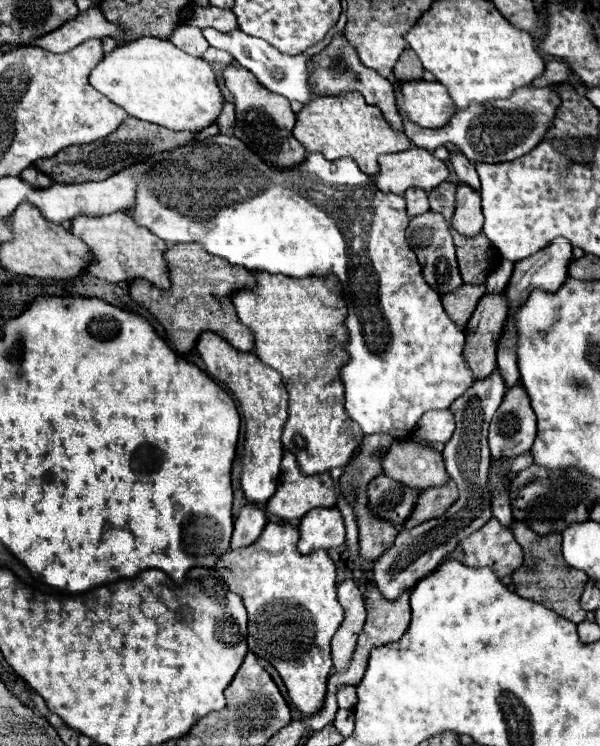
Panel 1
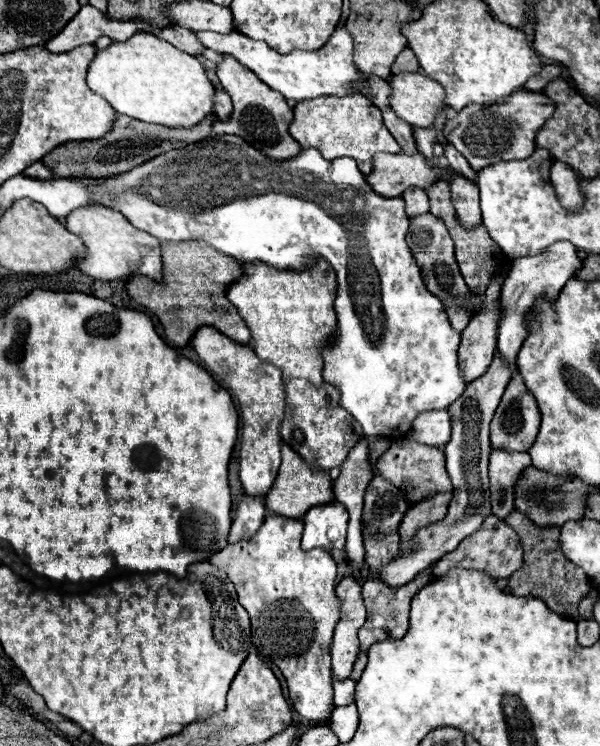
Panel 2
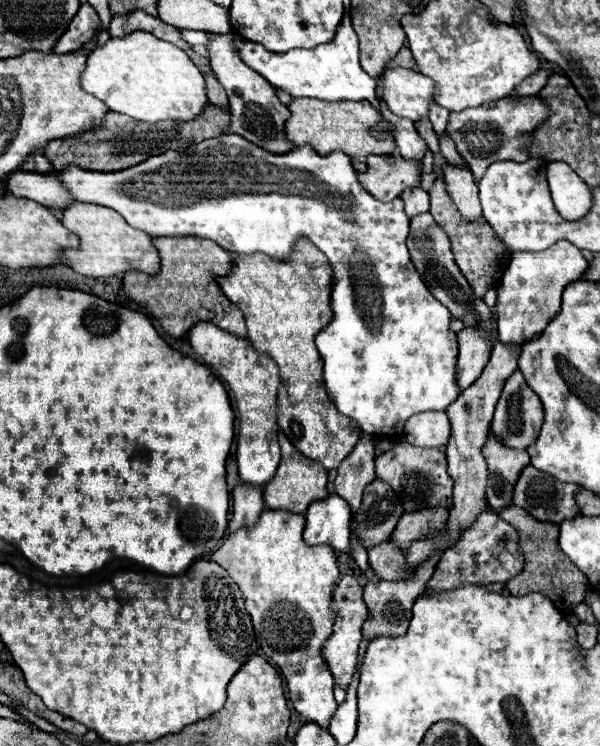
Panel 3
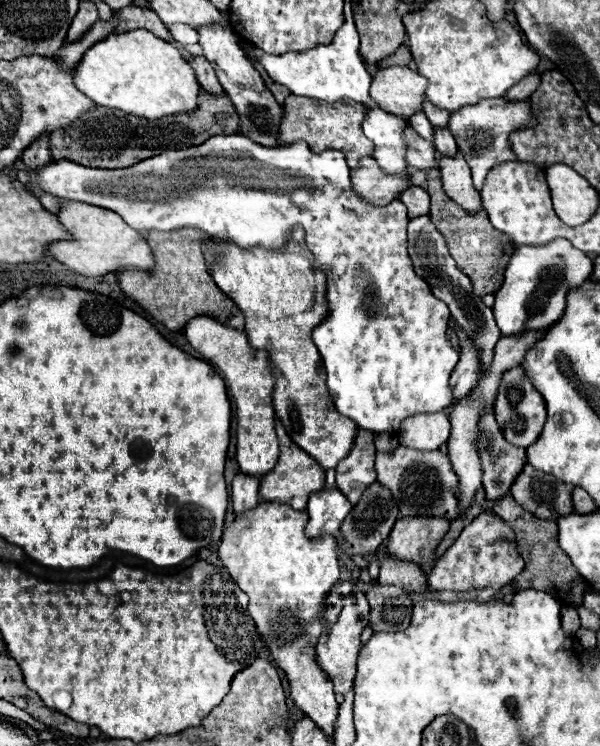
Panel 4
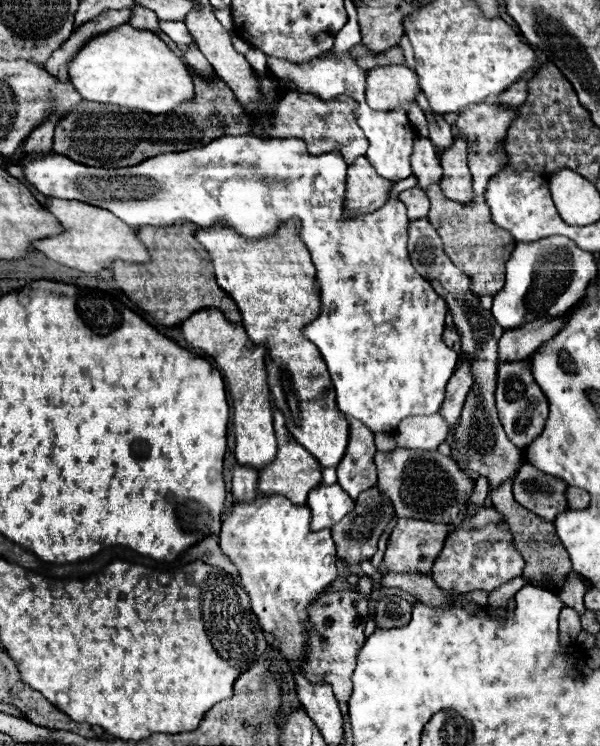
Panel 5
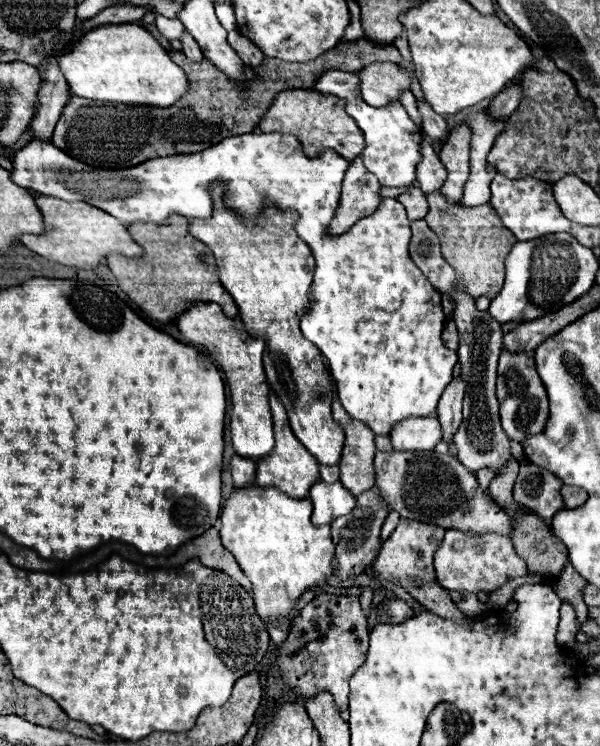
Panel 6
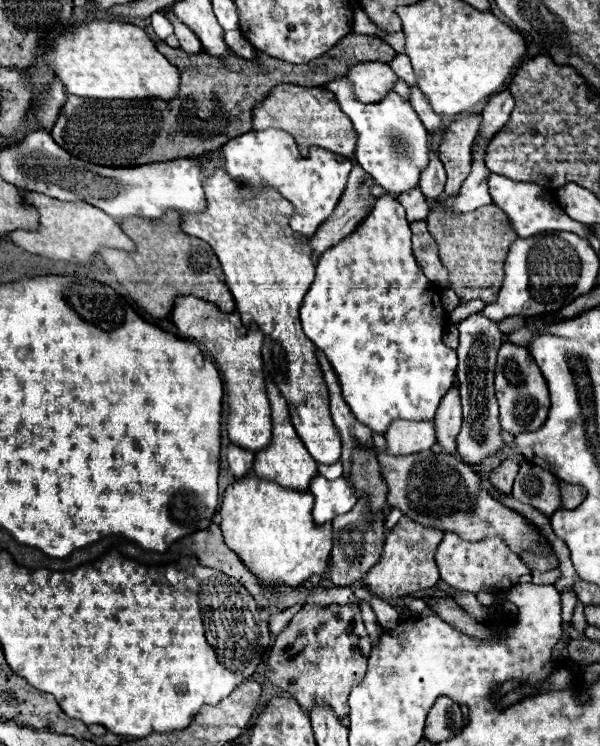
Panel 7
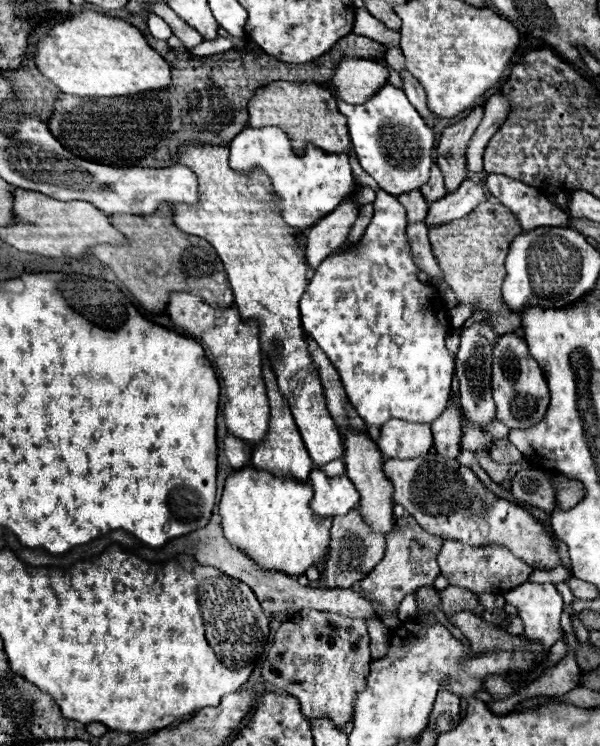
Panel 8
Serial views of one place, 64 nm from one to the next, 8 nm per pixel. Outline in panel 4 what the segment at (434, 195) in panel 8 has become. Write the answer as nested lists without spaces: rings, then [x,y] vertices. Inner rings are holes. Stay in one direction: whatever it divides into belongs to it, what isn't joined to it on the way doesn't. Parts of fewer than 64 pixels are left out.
[[[406,122],[406,128],[404,128],[404,142],[406,142],[406,162],[408,162],[408,166],[412,166],[416,170],[432,170],[432,168],[436,168],[432,142],[420,138],[412,130],[410,122]]]

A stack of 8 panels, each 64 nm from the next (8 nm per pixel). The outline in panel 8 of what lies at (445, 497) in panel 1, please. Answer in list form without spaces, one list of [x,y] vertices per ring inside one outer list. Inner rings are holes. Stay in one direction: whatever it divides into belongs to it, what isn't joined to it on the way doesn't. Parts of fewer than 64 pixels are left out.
[[[412,516],[398,518],[394,528],[386,534],[386,554],[382,562],[360,582],[360,590],[380,604],[378,612],[384,612],[384,610],[396,612],[404,596],[412,594],[412,590],[416,588],[432,586],[434,580],[440,576],[436,556],[440,552],[442,542],[444,540],[440,536],[434,536],[422,530]]]

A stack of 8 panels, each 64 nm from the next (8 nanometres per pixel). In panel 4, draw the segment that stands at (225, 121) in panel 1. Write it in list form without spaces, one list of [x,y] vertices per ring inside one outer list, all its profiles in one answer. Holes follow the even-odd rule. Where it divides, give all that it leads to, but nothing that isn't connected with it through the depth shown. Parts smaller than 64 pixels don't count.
[[[194,56],[194,58],[190,60],[190,64],[192,64],[192,68],[196,70],[196,76],[198,76],[202,88],[204,88],[208,94],[218,96],[218,94],[224,92],[222,86],[220,86],[220,82],[218,82],[218,78],[216,78],[216,74],[214,74],[214,68],[210,66],[210,62],[206,62],[204,56]]]

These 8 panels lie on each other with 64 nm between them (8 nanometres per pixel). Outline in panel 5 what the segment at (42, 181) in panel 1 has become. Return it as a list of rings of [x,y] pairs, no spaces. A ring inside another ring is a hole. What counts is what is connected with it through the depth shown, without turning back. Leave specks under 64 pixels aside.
[[[50,118],[48,122],[40,124],[38,130],[34,130],[28,136],[28,142],[24,142],[24,154],[48,154],[48,150],[52,150],[52,134],[54,134],[54,126],[56,126],[56,118]]]

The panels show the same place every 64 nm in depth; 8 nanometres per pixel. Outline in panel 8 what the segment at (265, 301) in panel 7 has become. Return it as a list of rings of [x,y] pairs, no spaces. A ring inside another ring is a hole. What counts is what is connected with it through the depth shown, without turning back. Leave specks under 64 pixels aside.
[[[188,146],[184,154],[180,154],[178,162],[190,166],[196,176],[198,176],[198,192],[200,192],[200,202],[196,206],[186,206],[186,204],[176,204],[172,206],[174,210],[174,224],[192,236],[200,236],[208,240],[218,256],[222,258],[224,270],[228,274],[230,288],[234,290],[234,304],[240,310],[244,320],[256,320],[260,324],[260,346],[270,362],[280,392],[286,396],[294,422],[302,434],[302,440],[308,448],[308,454],[316,466],[328,464],[332,460],[342,458],[344,448],[340,440],[340,432],[328,414],[326,408],[326,398],[324,398],[324,388],[320,384],[318,370],[312,362],[312,356],[308,352],[308,344],[304,338],[304,330],[300,324],[300,312],[298,312],[298,302],[302,294],[306,292],[306,286],[312,280],[312,270],[306,262],[306,236],[300,230],[292,230],[284,218],[282,210],[278,208],[278,196],[274,194],[274,188],[268,180],[268,176],[260,170],[254,170],[250,174],[240,174],[230,170],[228,166],[228,146]]]

